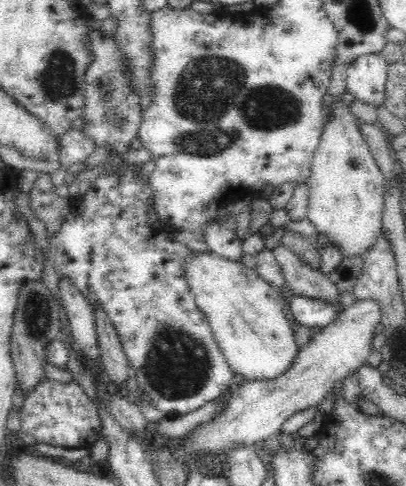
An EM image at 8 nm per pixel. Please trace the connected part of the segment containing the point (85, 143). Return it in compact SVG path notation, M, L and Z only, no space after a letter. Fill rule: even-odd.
M80 124L59 135L60 167L50 174L52 184L56 187L65 184L65 175L72 169L82 168L95 147L94 140Z

